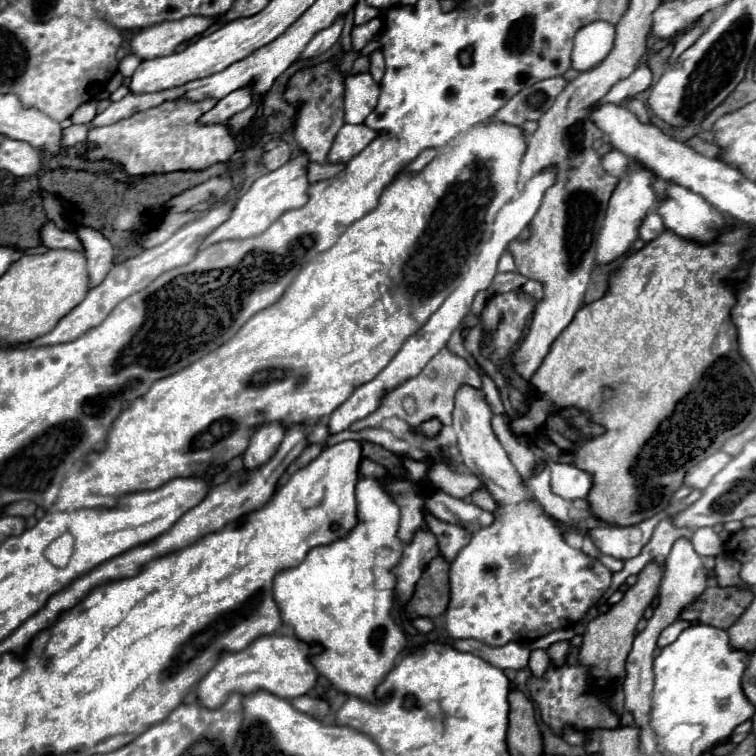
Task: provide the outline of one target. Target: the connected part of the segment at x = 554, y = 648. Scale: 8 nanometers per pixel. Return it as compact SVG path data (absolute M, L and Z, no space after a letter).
M558 641L558 643L552 643L546 653L550 655L552 659L552 665L562 665L566 661L566 655L570 651L570 643L568 641Z

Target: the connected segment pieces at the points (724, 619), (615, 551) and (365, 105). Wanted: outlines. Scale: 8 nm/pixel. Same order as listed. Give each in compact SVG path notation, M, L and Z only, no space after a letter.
M708 587L690 607L682 611L682 619L728 629L748 609L752 599L754 593L742 587Z
M660 515L632 527L602 525L588 533L592 535L596 547L602 553L612 555L616 559L630 559L630 557L636 557L642 551L642 547L650 541L652 531L658 525L658 521L660 521Z
M358 73L346 77L346 93L344 93L344 121L346 123L362 123L376 107L380 95L380 85L372 79L370 73Z

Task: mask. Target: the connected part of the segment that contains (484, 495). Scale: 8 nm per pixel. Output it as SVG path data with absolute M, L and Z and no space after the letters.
M478 489L476 493L472 493L472 501L474 501L478 507L486 509L486 511L494 511L494 509L496 509L496 501L490 497L490 493L488 493L486 489Z

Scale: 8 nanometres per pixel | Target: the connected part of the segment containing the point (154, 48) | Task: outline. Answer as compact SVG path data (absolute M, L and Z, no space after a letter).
M184 17L178 21L162 21L158 25L150 25L148 29L144 27L130 41L132 53L142 61L172 55L180 43L192 39L194 35L204 33L214 21L218 19Z

